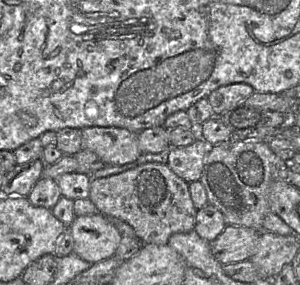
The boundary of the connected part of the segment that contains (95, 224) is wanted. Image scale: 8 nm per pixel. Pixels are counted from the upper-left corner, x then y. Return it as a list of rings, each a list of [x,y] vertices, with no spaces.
[[[99,212],[75,216],[68,231],[73,239],[73,253],[91,264],[113,257],[122,237],[110,219]]]

